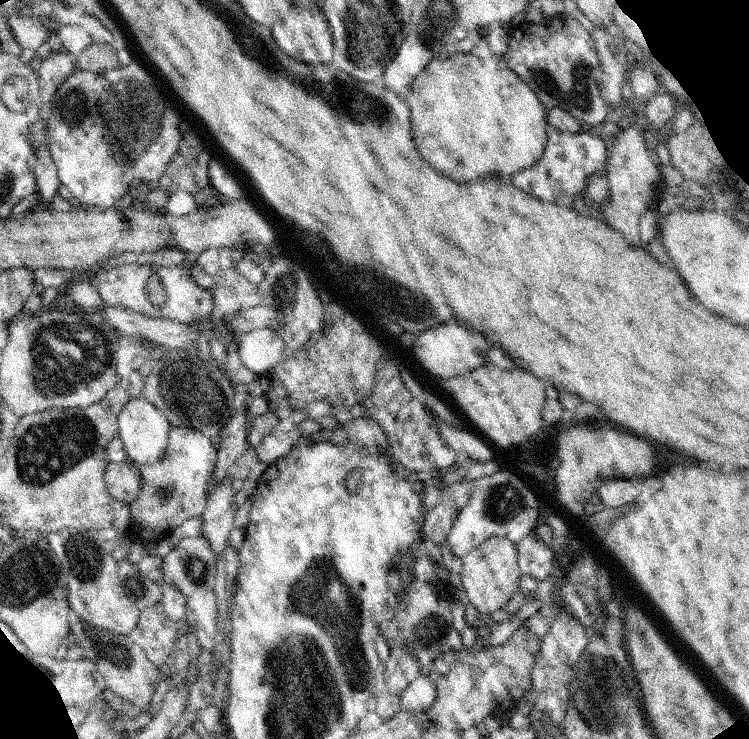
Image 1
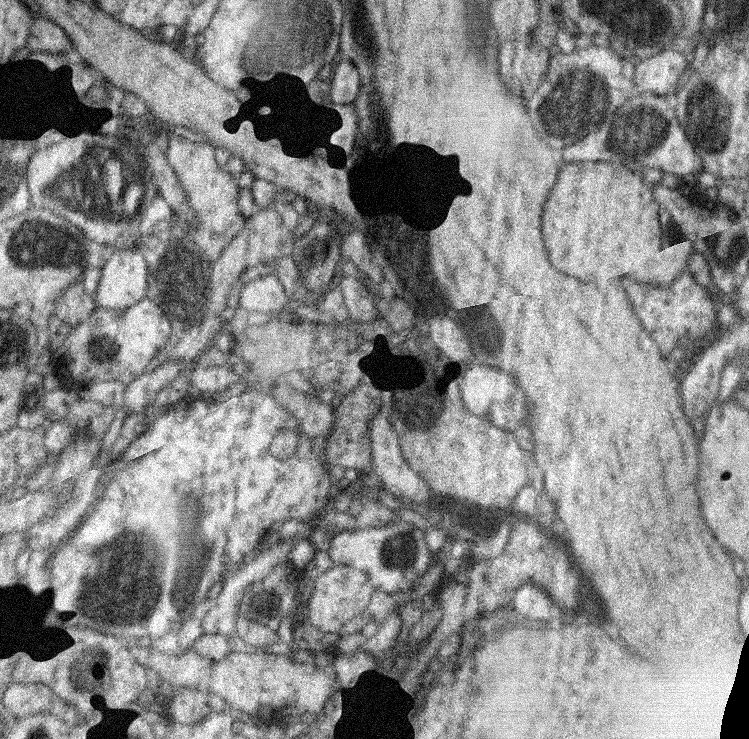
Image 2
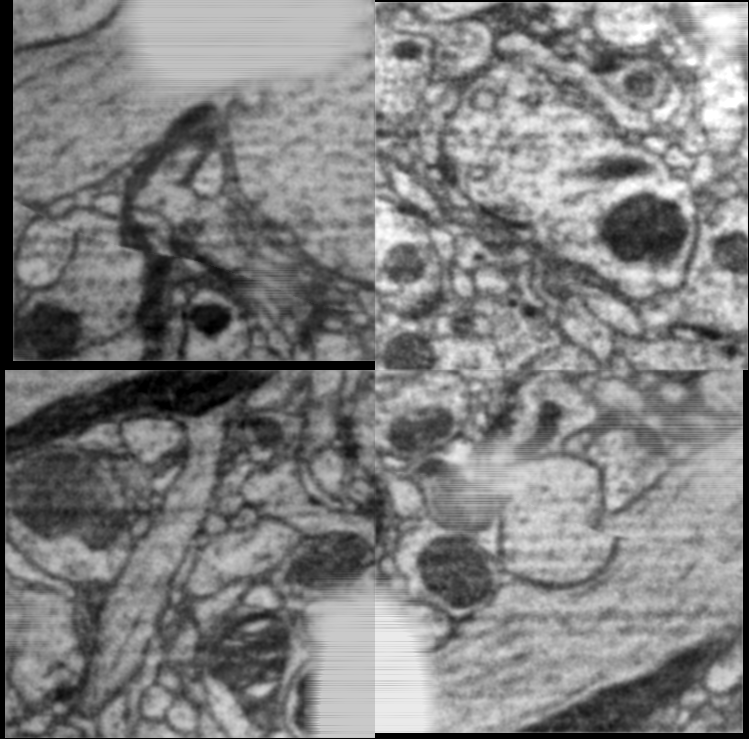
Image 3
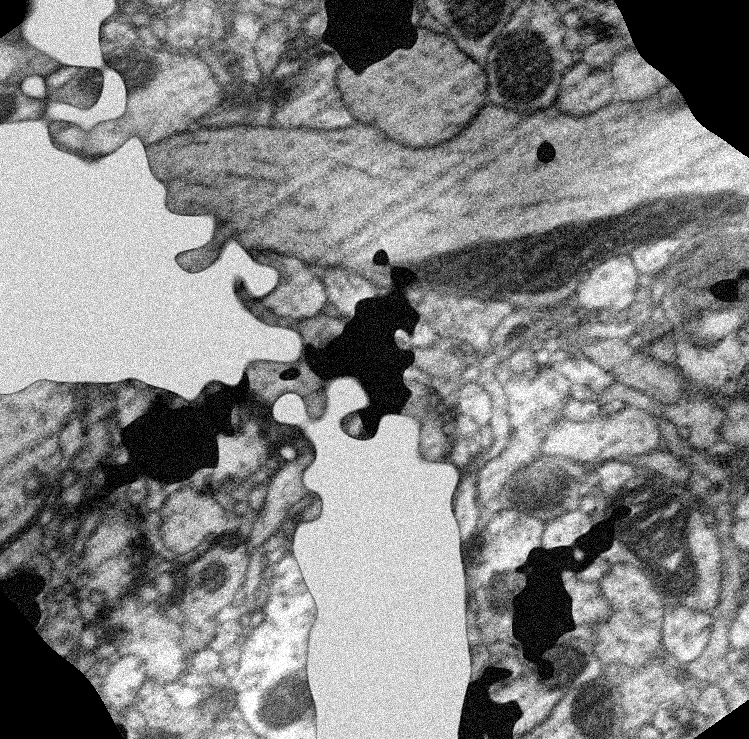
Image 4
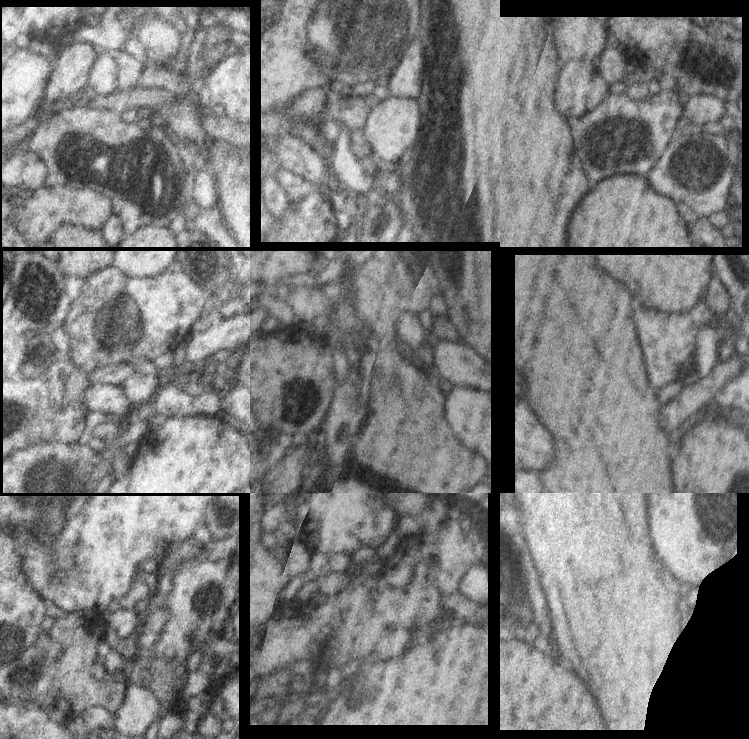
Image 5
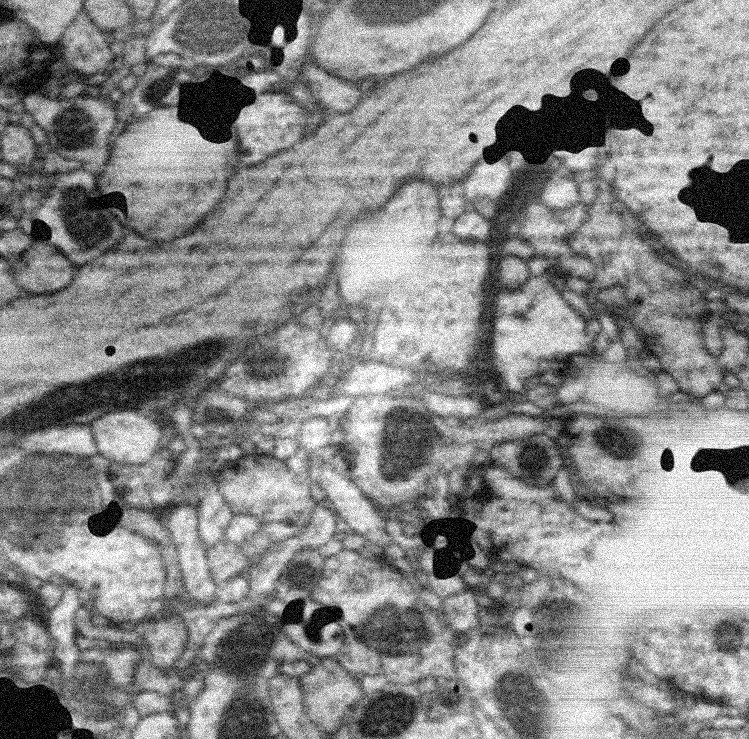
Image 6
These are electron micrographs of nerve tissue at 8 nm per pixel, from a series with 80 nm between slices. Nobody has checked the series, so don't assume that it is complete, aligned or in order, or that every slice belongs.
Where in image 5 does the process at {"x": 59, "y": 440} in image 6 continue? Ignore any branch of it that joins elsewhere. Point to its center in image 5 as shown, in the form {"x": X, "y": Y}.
{"x": 404, "y": 82}

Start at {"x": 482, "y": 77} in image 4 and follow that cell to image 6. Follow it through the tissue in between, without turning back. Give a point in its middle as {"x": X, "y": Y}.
{"x": 167, "y": 173}

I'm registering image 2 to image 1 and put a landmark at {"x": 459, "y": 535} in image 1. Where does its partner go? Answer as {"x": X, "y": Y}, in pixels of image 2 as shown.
{"x": 342, "y": 548}

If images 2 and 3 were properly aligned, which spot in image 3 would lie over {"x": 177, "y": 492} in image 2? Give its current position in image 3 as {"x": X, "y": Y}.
{"x": 548, "y": 193}

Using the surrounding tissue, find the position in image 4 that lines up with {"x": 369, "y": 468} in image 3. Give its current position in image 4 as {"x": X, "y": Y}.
{"x": 447, "y": 437}

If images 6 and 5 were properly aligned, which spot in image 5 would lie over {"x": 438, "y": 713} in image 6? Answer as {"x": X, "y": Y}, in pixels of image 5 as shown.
{"x": 24, "y": 339}

